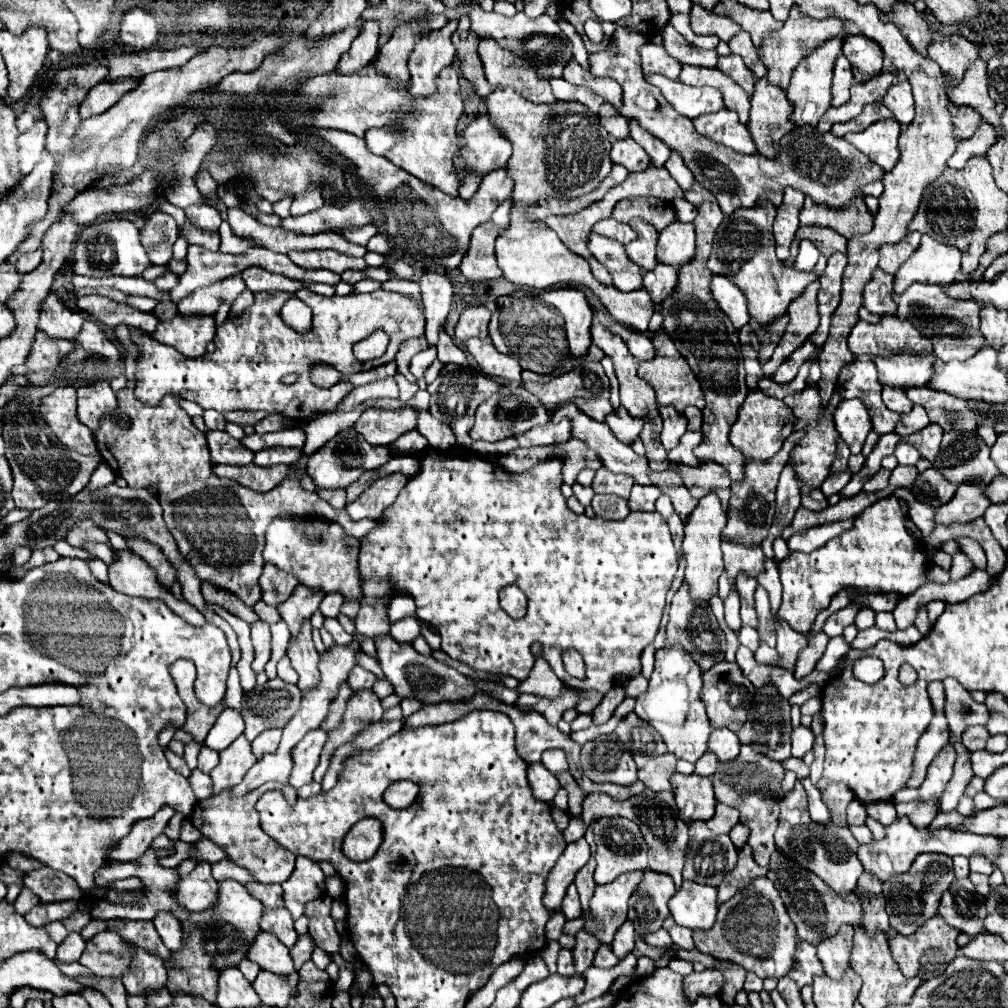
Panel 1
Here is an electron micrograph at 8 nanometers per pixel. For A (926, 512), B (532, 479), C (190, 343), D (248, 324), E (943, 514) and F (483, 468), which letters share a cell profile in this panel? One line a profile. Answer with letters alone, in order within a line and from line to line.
A
B F
C
D
E

